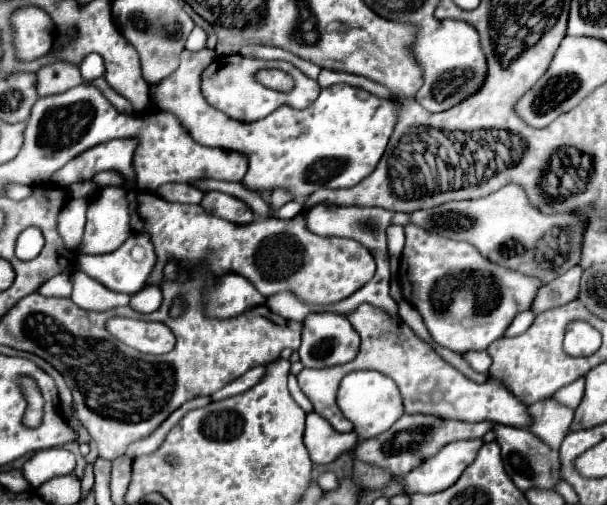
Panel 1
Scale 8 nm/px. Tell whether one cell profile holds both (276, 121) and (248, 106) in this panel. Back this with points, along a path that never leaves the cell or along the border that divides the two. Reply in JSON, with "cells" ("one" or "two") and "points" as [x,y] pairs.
{"cells":"two","points":[[201,79],[201,94],[213,108],[221,110],[233,120],[246,123],[258,122],[285,104],[298,109],[308,108],[319,97],[320,89]]}

